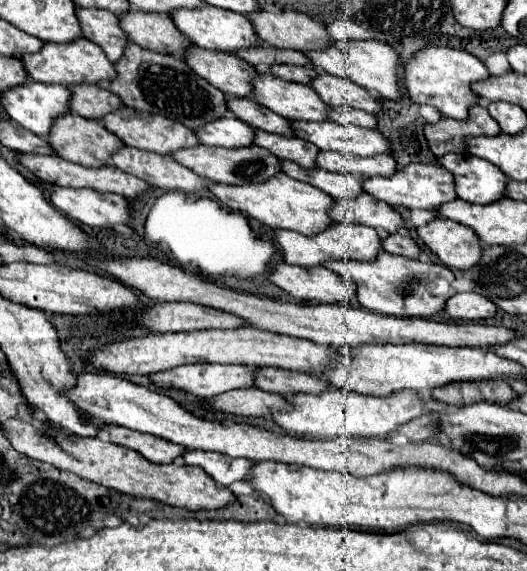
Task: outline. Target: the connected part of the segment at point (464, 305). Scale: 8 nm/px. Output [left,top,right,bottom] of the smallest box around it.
[444,293,496,321]

